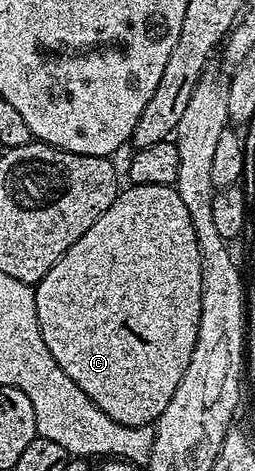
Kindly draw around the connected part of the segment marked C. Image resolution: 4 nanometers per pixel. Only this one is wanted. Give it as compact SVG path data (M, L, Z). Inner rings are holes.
M141 184L140 186L128 185L120 189L119 194L97 216L93 228L49 268L49 272L34 287L35 303L37 304L37 324L41 328L41 340L45 340L45 348L53 352L53 360L109 416L109 420L117 420L117 424L126 426L149 426L158 422L161 412L169 408L169 400L173 400L173 392L177 392L177 384L181 384L181 376L185 368L189 368L189 356L193 352L193 344L197 340L199 317L201 316L201 296L203 295L203 261L199 255L197 236L193 232L193 220L189 220L189 212L185 209L181 196L176 192L174 185L162 186L161 184Z

